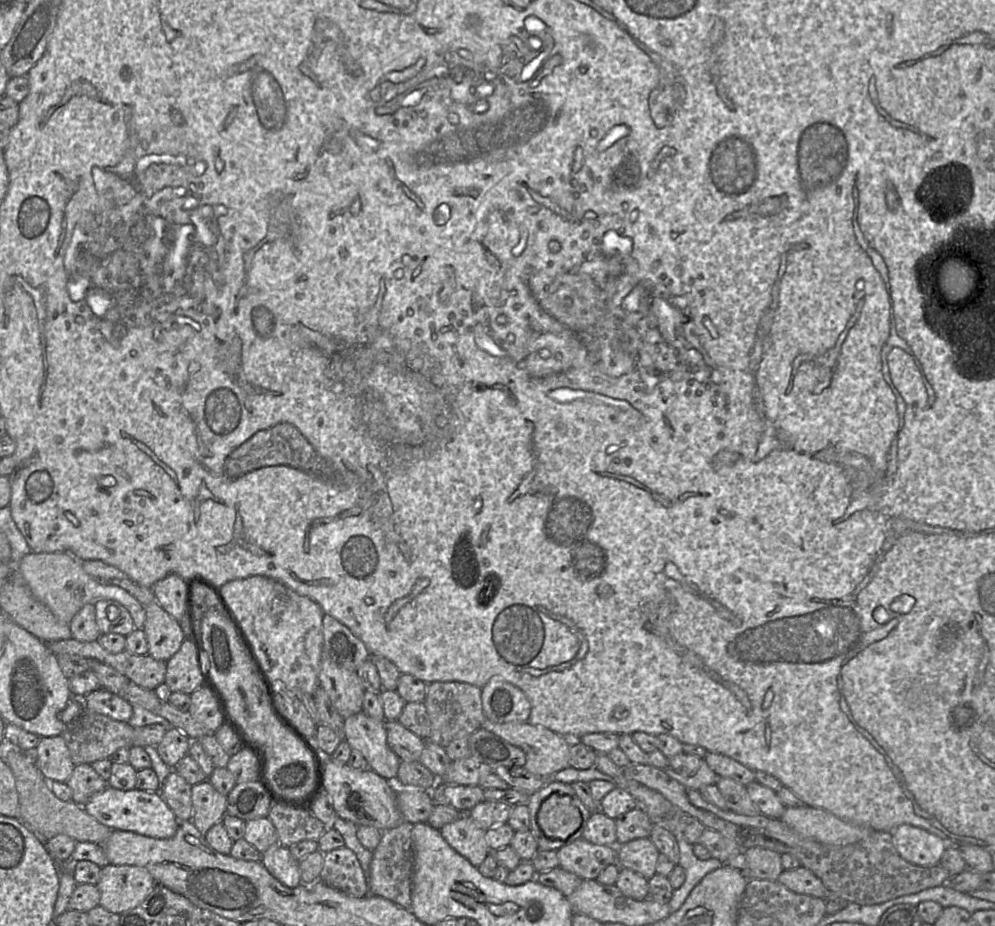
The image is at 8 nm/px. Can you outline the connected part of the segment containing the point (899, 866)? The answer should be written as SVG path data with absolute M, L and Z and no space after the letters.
M630 763L623 768L623 771L624 776L661 793L677 808L678 812L695 817L706 828L719 831L735 841L741 851L759 846L779 854L790 853L796 856L801 866L808 868L821 879L829 891L830 898L839 898L847 903L874 905L945 885L951 879L950 873L939 864L921 866L905 860L896 850L890 831L871 831L866 838L842 846L824 844L797 833L779 818L770 818L762 814L748 816L731 810L722 810L707 802L699 790L679 783L668 776L662 768L649 764Z

